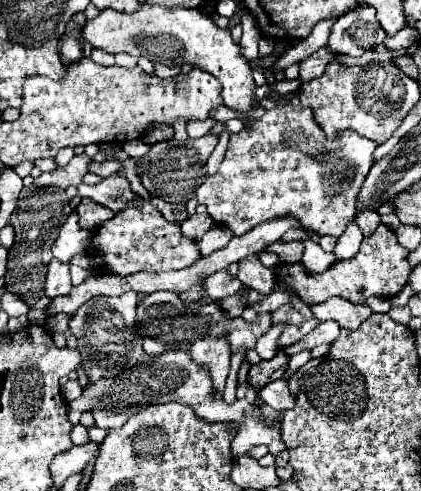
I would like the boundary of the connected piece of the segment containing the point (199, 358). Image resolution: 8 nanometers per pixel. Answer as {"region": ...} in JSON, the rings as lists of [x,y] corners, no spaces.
{"region":[[[199,339],[191,345],[191,359],[209,367],[213,381],[213,395],[223,395],[225,379],[229,373],[229,343],[221,339]]]}

